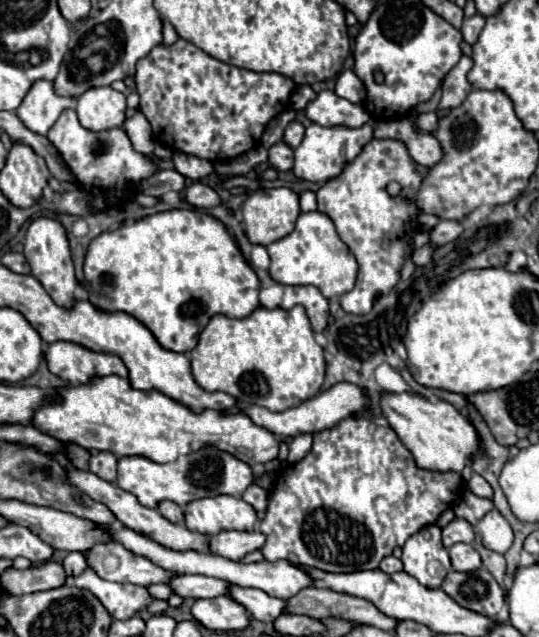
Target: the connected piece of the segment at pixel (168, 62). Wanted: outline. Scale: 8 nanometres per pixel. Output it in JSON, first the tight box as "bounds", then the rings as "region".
{"bounds":[134,38,296,162],"region":[[[180,38],[170,46],[156,46],[148,56],[144,56],[134,74],[136,92],[140,94],[138,110],[146,116],[152,126],[158,144],[168,146],[174,152],[184,152],[210,162],[236,158],[260,142],[264,128],[272,118],[290,106],[290,96],[296,88],[294,80],[282,74],[260,74],[236,66],[228,66],[206,52],[202,52],[192,42]]]}

